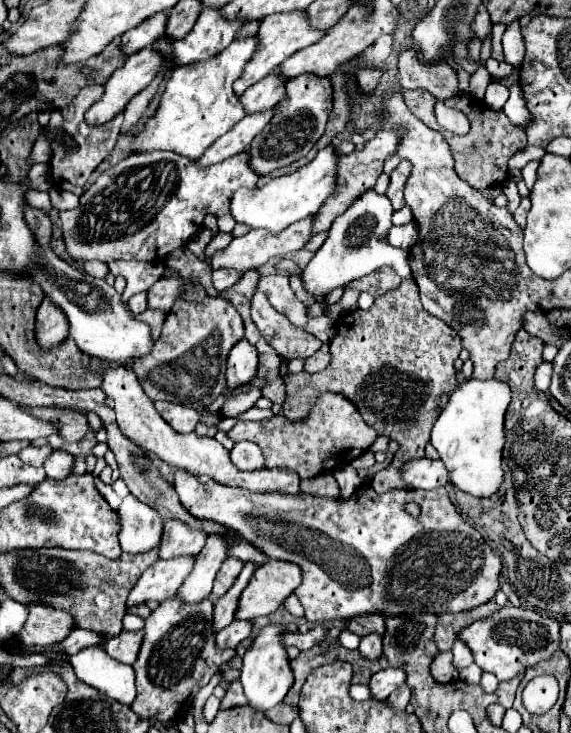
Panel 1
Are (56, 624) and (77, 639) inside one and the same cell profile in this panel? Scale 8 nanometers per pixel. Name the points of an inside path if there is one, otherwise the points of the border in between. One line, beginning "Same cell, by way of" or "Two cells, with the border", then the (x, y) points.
Two cells, with the border (64, 653), (61, 650), (57, 650), (54, 646), (66, 639), (73, 631), (73, 628)

